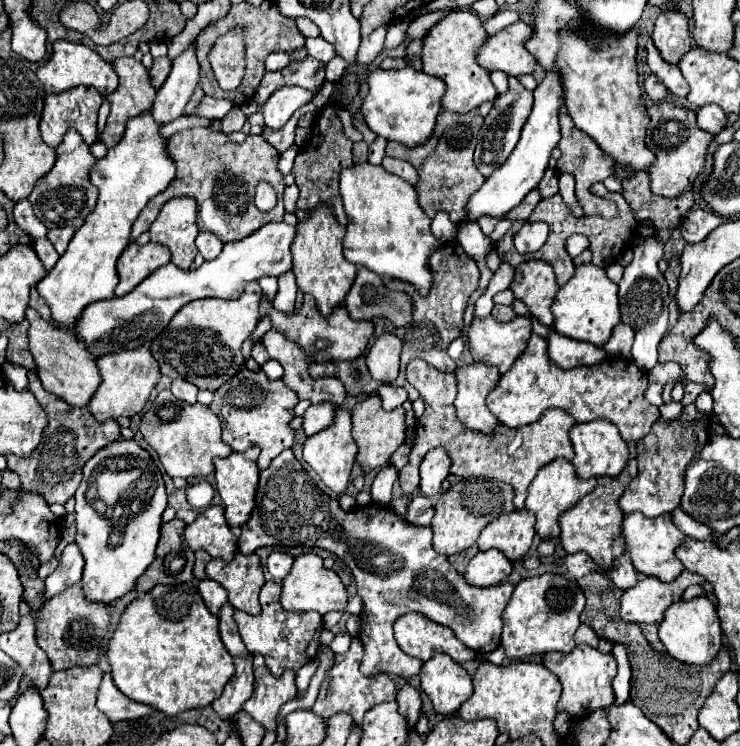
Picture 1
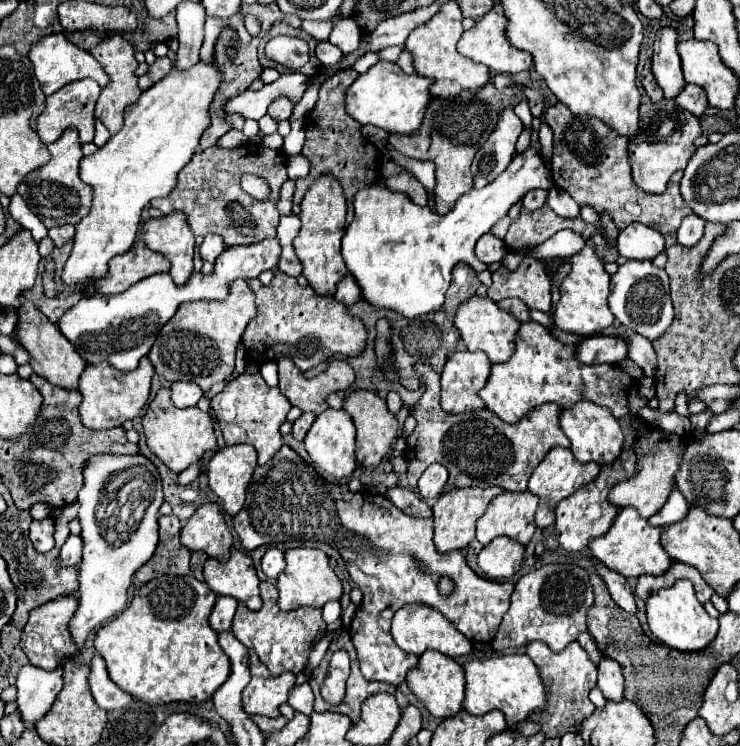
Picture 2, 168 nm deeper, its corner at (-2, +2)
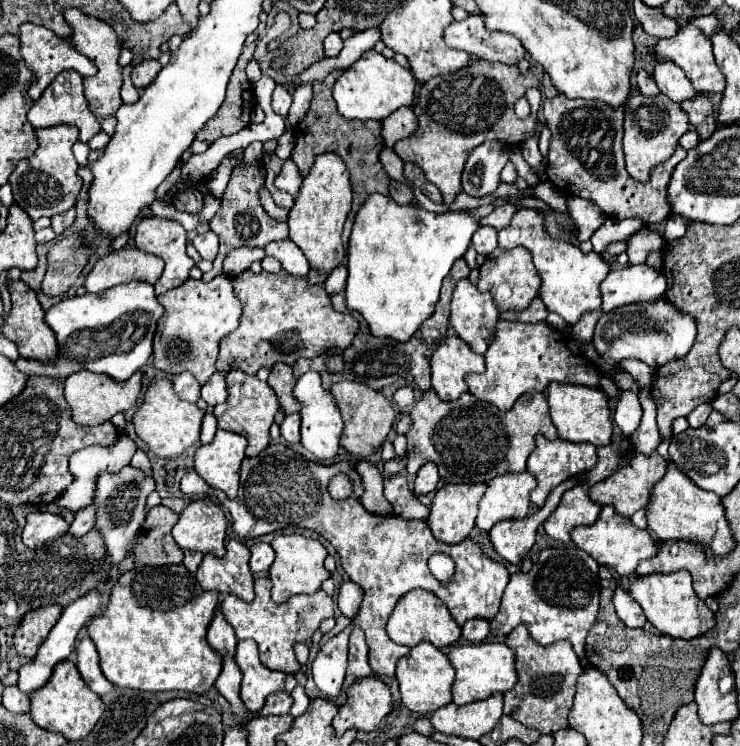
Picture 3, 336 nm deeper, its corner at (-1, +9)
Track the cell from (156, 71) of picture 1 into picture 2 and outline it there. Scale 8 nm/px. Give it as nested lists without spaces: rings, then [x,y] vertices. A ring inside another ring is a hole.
[[[156,58],[156,62],[148,68],[148,72],[138,78],[140,88],[142,88],[142,90],[148,90],[148,88],[154,86],[158,80],[162,80],[170,70],[172,70],[172,62],[170,62],[168,58]]]

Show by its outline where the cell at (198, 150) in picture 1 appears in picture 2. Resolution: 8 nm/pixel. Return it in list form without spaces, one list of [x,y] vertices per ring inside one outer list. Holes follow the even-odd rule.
[[[244,144],[238,148],[212,146],[200,154],[194,154],[192,160],[180,170],[178,186],[174,188],[174,192],[166,198],[152,200],[150,206],[158,208],[164,214],[174,210],[186,212],[190,228],[198,236],[206,236],[214,232],[224,238],[226,246],[254,244],[264,238],[276,236],[276,226],[280,218],[280,212],[276,210],[276,202],[280,198],[280,188],[286,180],[288,180],[286,158],[280,150],[268,146],[256,148],[252,144]],[[246,172],[268,180],[268,184],[272,186],[270,200],[258,202],[240,188],[240,176]]]

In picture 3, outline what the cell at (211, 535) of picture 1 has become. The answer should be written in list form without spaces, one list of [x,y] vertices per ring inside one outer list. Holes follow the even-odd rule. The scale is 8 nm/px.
[[[199,499],[191,501],[179,513],[179,521],[173,527],[173,537],[181,549],[223,557],[225,529],[227,529],[227,519],[221,507],[209,499]]]

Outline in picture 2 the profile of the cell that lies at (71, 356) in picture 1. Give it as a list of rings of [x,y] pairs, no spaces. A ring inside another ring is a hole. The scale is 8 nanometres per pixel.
[[[22,300],[22,306],[18,310],[18,340],[20,340],[20,346],[24,346],[30,352],[30,356],[32,356],[30,366],[38,376],[46,378],[54,386],[64,386],[68,390],[78,390],[80,372],[84,372],[84,368],[86,368],[84,358],[80,358],[80,354],[76,354],[76,348],[68,342],[68,338],[64,338],[64,334],[58,330],[58,326],[54,326],[28,300]]]

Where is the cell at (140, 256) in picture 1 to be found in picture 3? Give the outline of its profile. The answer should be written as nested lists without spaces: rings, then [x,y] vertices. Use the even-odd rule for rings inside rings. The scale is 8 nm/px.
[[[121,249],[101,257],[91,273],[85,277],[83,287],[87,293],[101,293],[115,285],[123,285],[129,281],[145,281],[153,283],[159,279],[163,271],[163,261],[155,255],[143,253],[139,249]]]

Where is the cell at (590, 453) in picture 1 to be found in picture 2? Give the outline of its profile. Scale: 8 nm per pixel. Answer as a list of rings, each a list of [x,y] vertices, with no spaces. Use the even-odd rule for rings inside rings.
[[[578,402],[572,410],[562,410],[560,414],[560,428],[570,438],[572,454],[578,462],[588,464],[596,462],[600,466],[608,466],[620,458],[624,446],[624,432],[618,420],[602,406],[594,406],[592,402]]]

